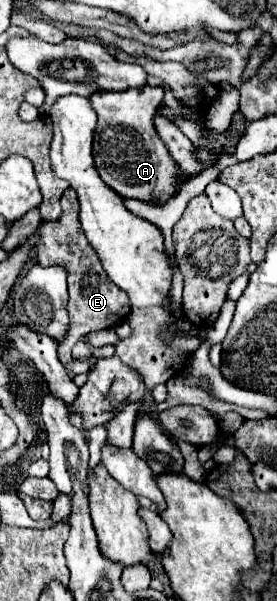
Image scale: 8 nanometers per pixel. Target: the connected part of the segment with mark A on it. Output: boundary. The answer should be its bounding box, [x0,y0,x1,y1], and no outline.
[90,85,180,201]

